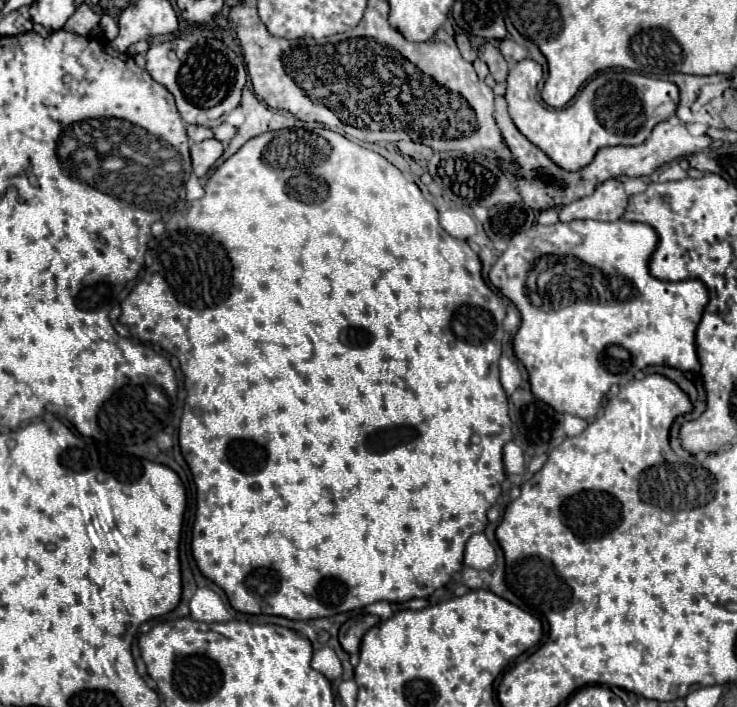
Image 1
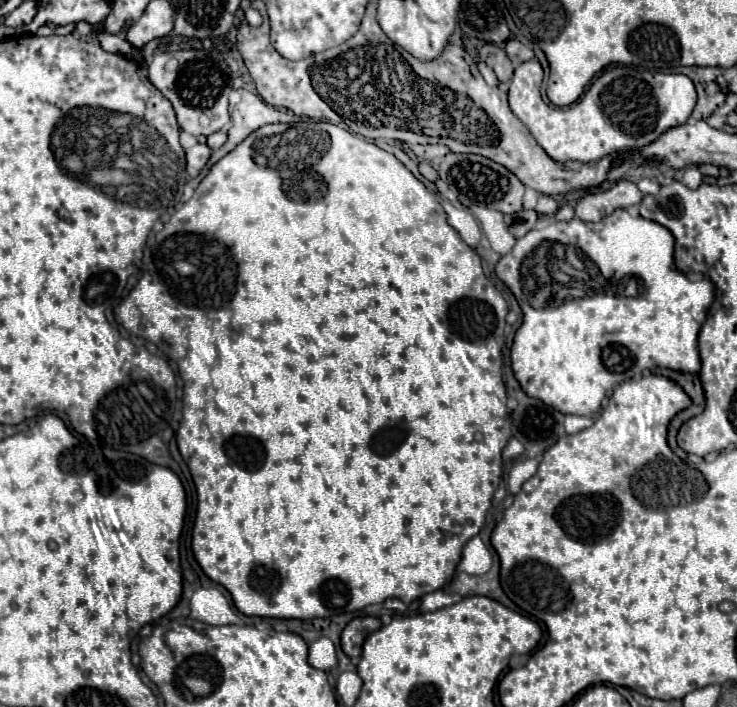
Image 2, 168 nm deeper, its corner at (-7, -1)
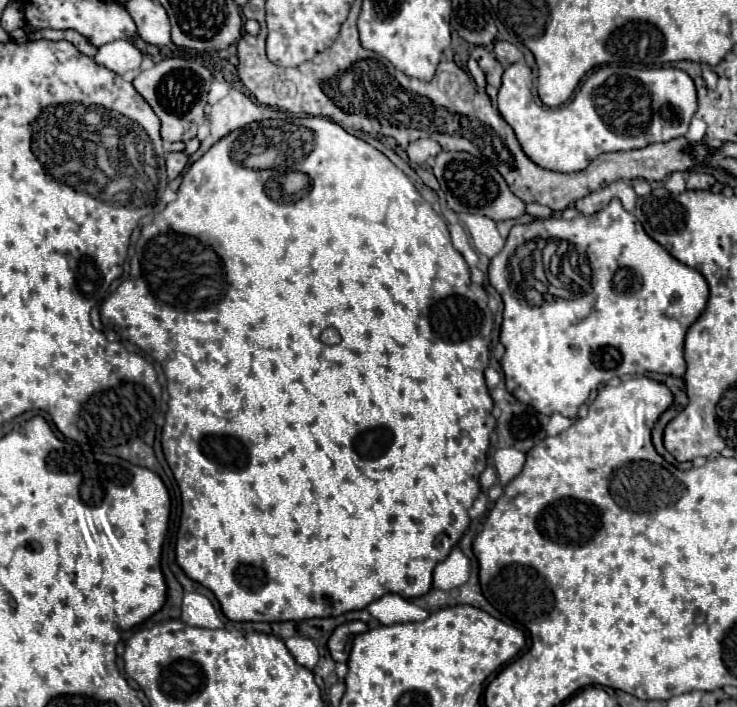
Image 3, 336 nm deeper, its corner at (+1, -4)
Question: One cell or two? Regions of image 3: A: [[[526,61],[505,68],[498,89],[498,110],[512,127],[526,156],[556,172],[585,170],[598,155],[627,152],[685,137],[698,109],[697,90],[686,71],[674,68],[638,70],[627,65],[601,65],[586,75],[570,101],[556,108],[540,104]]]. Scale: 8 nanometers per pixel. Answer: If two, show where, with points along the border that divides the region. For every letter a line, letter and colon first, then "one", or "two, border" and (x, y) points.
A: one

